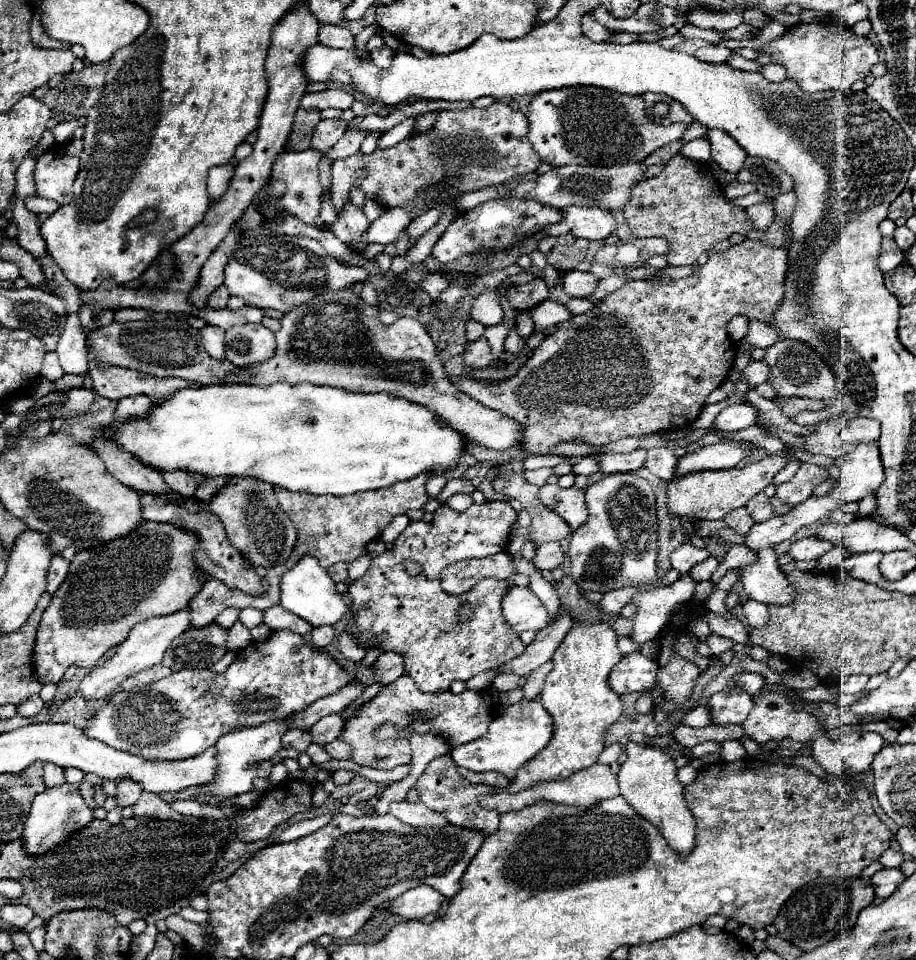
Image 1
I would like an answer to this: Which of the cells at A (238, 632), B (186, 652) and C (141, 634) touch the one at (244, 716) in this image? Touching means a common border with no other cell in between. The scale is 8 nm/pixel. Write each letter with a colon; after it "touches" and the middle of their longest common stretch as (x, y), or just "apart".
A: touches (244, 645)
B: touches (191, 668)
C: touches (111, 693)

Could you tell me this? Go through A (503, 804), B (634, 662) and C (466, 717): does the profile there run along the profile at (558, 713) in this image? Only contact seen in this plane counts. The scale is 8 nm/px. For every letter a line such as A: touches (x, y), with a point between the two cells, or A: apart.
A: touches (551, 780)
B: touches (609, 683)
C: apart

